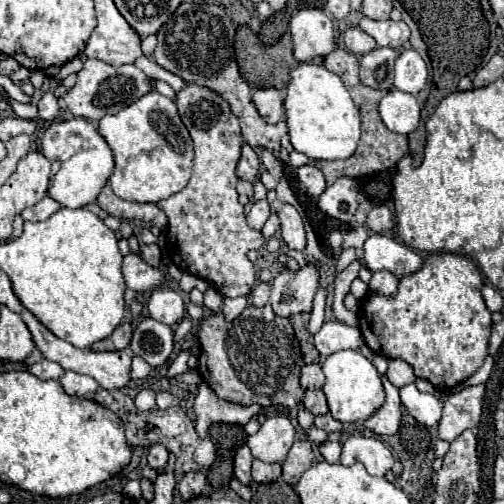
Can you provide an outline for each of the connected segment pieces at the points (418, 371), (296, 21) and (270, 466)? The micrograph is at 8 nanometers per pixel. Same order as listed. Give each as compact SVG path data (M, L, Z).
M434 253L428 255L422 267L410 275L404 275L398 283L398 291L390 297L380 293L368 293L362 297L362 309L358 311L360 333L366 345L382 357L402 359L412 365L414 375L430 381L436 389L448 391L474 375L484 357L488 355L488 341L492 331L490 311L482 299L482 273L480 269L466 257L456 253Z
M300 9L290 19L290 33L298 61L326 57L334 51L332 17L324 9Z
M254 459L252 463L252 479L256 483L272 483L282 475L280 463L264 463L260 459Z

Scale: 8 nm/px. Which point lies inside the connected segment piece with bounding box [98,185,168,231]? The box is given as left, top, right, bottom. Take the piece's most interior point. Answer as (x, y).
(124, 210)

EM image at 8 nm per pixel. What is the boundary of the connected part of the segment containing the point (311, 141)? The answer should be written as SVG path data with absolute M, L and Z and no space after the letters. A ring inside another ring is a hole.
M300 63L290 73L284 99L290 143L310 159L348 159L360 141L360 111L354 105L342 79L324 65Z

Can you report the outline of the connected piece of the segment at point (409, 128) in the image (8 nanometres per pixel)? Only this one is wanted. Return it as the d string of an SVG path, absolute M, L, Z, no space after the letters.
M390 89L380 101L380 117L394 133L412 133L420 123L420 105L414 95Z

